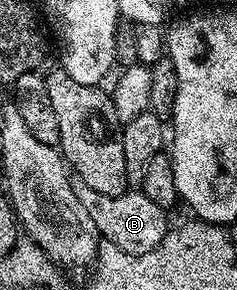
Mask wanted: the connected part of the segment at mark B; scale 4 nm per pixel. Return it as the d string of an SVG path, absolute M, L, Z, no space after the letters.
M79 178L73 179L73 188L75 197L83 201L83 209L87 209L91 221L95 221L98 236L104 242L114 243L123 249L123 253L151 253L151 249L155 249L155 245L159 245L159 241L163 241L163 237L171 230L171 222L165 216L168 215L166 208L155 205L155 201L151 201L151 197L144 195L140 189L130 189L119 197L107 197L107 193L95 193L87 181Z

